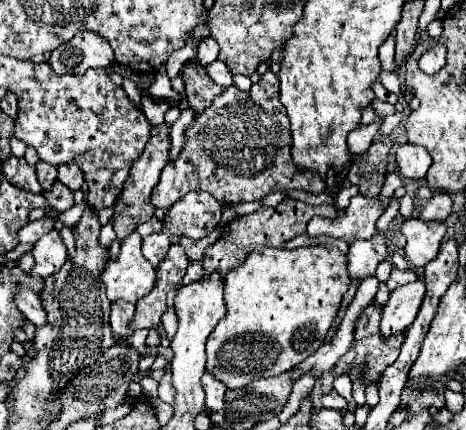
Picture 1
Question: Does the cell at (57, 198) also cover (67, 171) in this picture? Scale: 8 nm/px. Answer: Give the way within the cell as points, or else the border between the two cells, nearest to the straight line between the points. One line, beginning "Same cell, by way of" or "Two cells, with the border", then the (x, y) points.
Two cells, with the border (57, 180), (59, 180), (63, 185), (69, 187), (69, 189), (74, 192)

